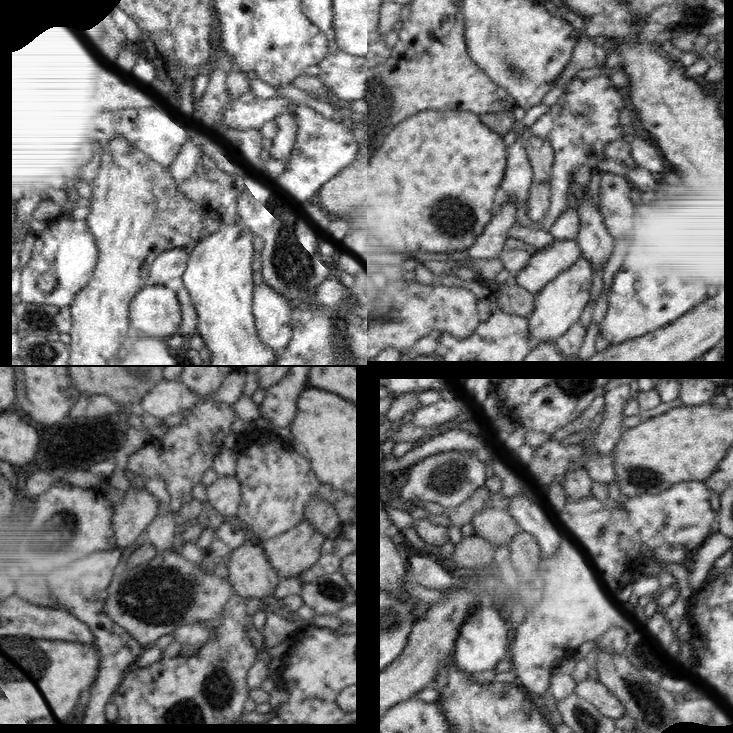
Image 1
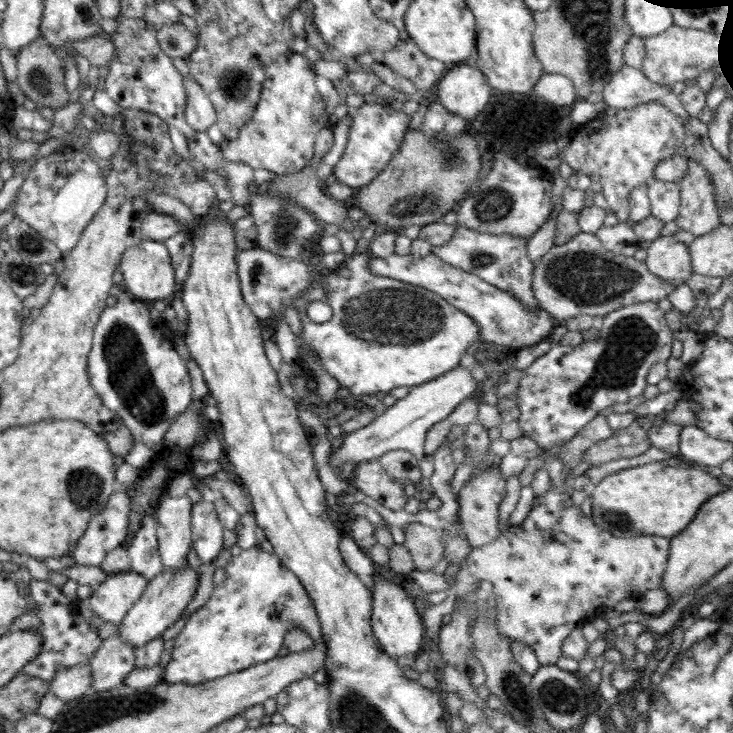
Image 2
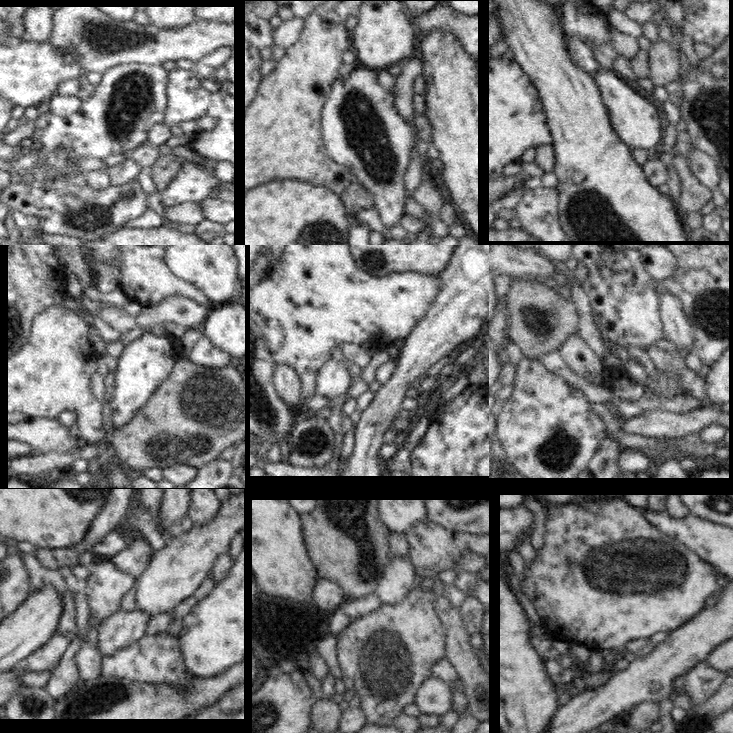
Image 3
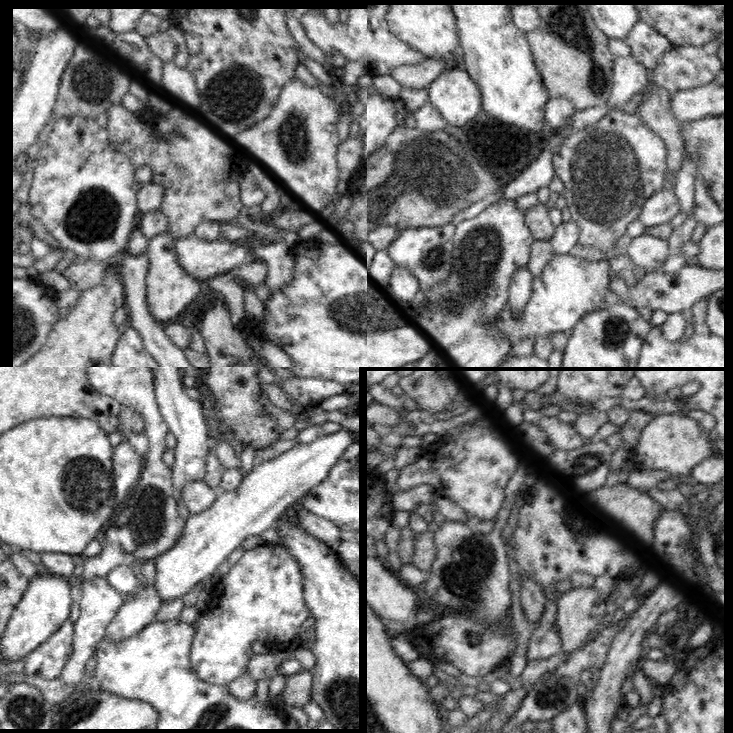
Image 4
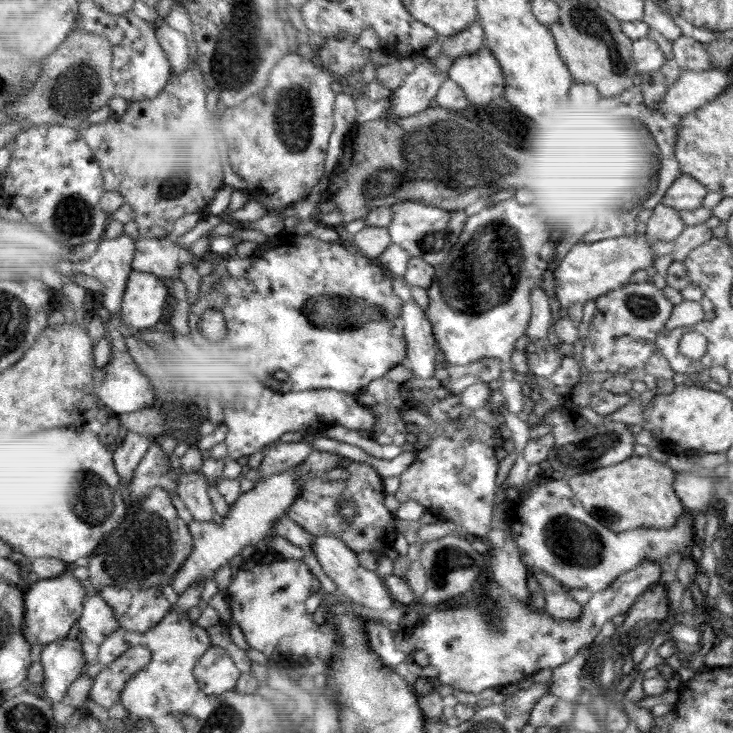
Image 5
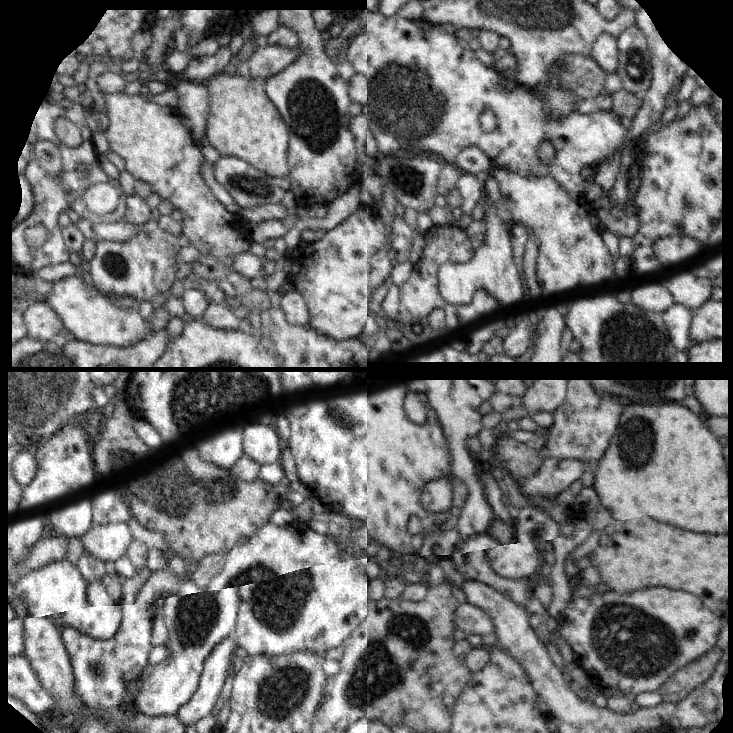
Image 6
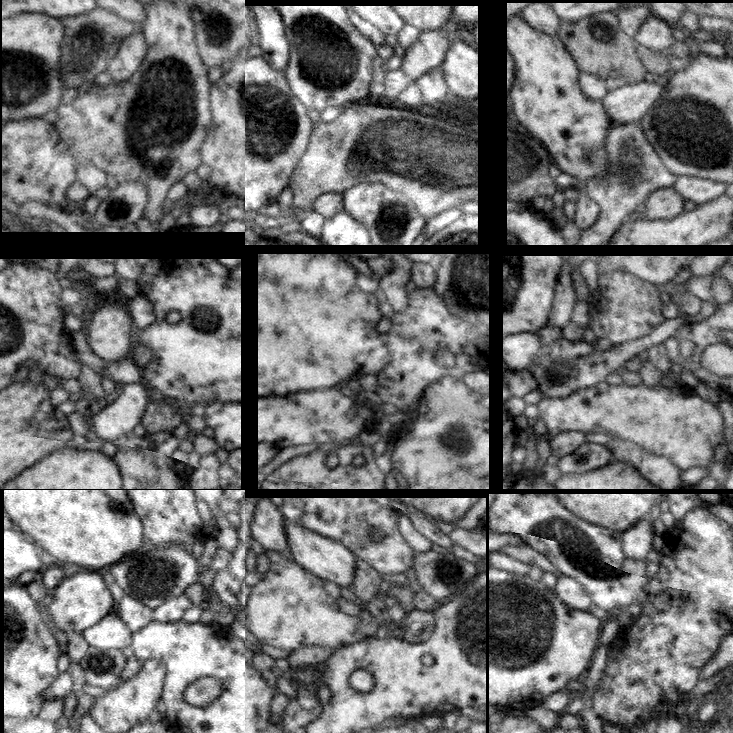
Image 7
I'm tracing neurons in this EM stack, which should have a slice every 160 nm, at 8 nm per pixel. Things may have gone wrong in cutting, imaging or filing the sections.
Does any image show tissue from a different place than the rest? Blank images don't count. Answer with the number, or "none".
none

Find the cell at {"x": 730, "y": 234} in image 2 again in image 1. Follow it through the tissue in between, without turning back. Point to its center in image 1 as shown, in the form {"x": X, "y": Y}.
{"x": 293, "y": 553}

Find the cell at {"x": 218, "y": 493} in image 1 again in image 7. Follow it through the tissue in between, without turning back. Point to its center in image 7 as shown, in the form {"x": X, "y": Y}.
{"x": 700, "y": 190}

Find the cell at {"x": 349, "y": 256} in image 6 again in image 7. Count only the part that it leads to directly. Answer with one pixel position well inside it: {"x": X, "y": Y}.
{"x": 458, "y": 445}

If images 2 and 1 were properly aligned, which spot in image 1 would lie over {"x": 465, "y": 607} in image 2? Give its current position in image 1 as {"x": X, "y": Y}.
{"x": 545, "y": 591}

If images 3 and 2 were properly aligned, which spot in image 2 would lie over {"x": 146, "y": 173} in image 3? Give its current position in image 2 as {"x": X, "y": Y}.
{"x": 646, "y": 411}

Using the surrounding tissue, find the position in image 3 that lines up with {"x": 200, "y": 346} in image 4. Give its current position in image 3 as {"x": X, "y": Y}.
{"x": 414, "y": 100}

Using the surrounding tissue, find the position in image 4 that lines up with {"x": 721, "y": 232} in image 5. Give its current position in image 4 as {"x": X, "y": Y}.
{"x": 703, "y": 246}

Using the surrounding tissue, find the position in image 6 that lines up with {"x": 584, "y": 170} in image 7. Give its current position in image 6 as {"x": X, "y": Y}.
{"x": 77, "y": 411}

